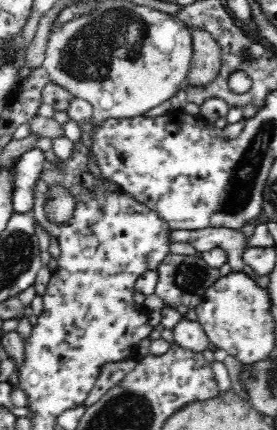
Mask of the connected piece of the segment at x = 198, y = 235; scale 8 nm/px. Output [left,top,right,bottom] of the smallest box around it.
[168,228,247,272]

